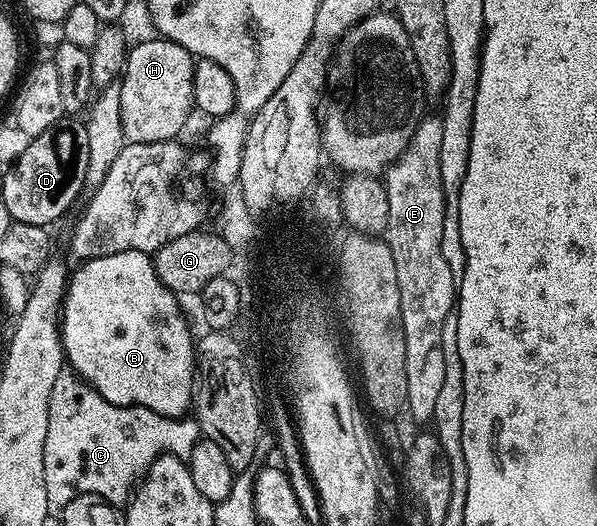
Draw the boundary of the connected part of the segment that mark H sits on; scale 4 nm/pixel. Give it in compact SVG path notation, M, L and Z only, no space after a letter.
M163 37L144 39L128 52L124 73L118 82L123 91L122 133L128 143L167 143L177 138L176 134L188 123L188 114L193 114L194 65L196 59L185 47Z

